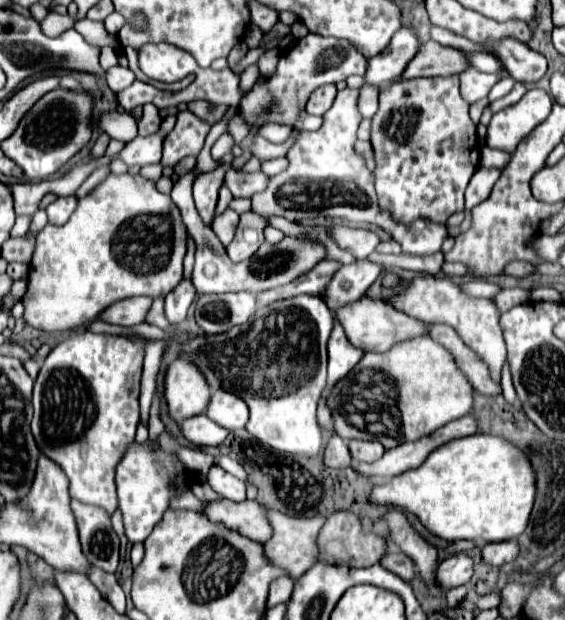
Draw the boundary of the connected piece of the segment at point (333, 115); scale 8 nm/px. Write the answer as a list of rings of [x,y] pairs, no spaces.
[[[345,87],[337,93],[333,107],[323,115],[323,127],[319,131],[301,131],[297,143],[289,151],[289,167],[269,179],[269,187],[253,197],[253,211],[261,215],[281,215],[289,221],[311,221],[317,217],[339,217],[351,223],[375,223],[391,233],[407,255],[431,255],[441,249],[447,237],[445,225],[427,223],[419,219],[411,227],[395,223],[391,215],[379,211],[379,199],[375,195],[375,175],[367,169],[365,159],[355,151],[357,129],[361,125],[361,113],[357,109],[359,89]]]

